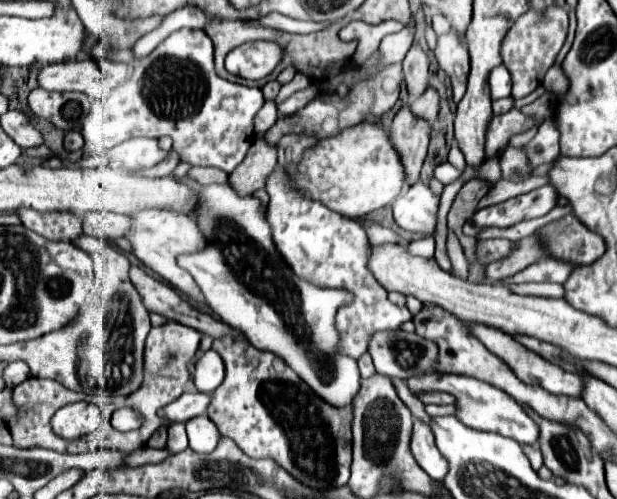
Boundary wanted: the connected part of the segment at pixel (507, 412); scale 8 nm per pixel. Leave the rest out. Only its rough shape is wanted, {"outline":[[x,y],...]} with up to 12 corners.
{"outline":[[467,375],[411,377],[413,395],[447,391],[471,429],[537,445],[539,427],[505,391]]}

